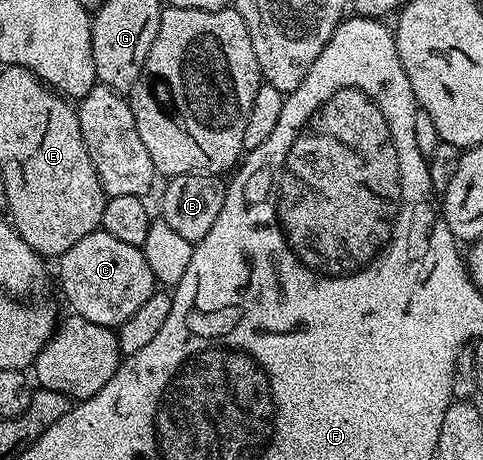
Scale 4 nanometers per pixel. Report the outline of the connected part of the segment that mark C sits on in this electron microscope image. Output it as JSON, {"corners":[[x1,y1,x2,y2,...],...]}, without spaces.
{"corners":[[101,227,85,235,85,239,73,243,69,251,57,258,59,265,59,285,63,288,63,297,74,316,89,323,101,323,118,327,129,319,149,295,157,291,157,282,153,267,145,259,142,248,133,243,125,243,109,235]]}

